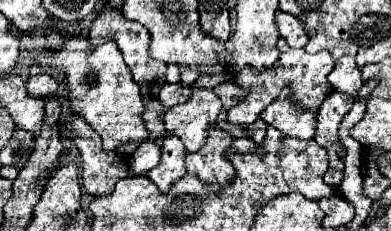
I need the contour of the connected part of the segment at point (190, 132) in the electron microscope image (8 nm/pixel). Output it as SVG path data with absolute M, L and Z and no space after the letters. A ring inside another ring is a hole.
M196 89L186 103L166 111L166 131L180 137L186 151L198 151L204 147L208 129L216 123L220 109L222 101L210 89Z

